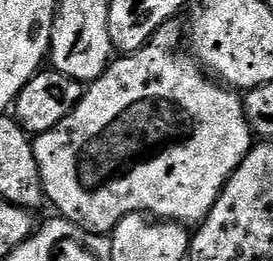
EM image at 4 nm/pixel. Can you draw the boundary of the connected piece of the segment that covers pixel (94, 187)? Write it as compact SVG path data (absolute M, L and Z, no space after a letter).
M158 38L156 41L150 41L140 51L132 53L122 54L120 57L114 58L110 62L109 67L104 71L100 77L98 77L93 83L88 84L85 95L79 101L79 105L75 105L75 109L71 113L67 113L67 117L63 117L63 121L59 121L59 125L55 125L55 129L47 129L47 133L36 136L33 139L33 152L35 153L35 161L39 165L39 173L41 174L41 180L43 181L43 189L45 190L45 198L51 204L58 216L62 219L69 220L77 227L82 227L85 231L96 231L98 233L111 233L115 229L115 225L119 225L119 221L123 221L123 217L128 215L139 215L142 213L152 213L158 220L172 221L174 223L180 223L182 225L200 225L205 222L207 216L211 213L211 209L215 205L215 201L219 197L221 190L227 185L227 181L235 173L235 169L239 169L239 165L247 157L247 153L253 150L255 146L255 136L253 131L249 128L249 121L245 116L245 101L244 98L236 90L230 89L222 85L216 78L210 77L205 68L197 62L196 58L192 54L177 51L173 52L173 47L167 40Z

